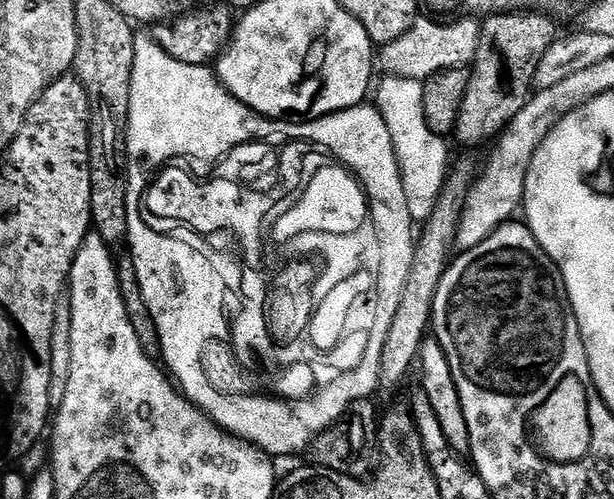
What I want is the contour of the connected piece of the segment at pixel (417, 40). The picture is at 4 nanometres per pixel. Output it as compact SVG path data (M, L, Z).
M420 17L414 18L408 29L381 47L381 65L387 75L426 79L445 68L467 67L474 62L482 31L478 20L456 18L455 25L441 25L434 18Z

